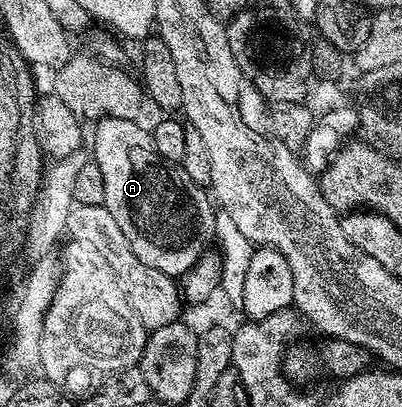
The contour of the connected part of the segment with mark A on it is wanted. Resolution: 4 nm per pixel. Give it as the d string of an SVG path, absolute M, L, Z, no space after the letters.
M106 116L98 119L94 123L95 126L95 154L93 150L93 161L101 168L101 176L105 176L105 200L103 205L107 207L109 212L113 212L113 220L117 220L117 228L125 236L125 240L129 244L129 248L137 256L137 260L141 260L149 268L157 268L157 272L165 272L172 276L182 276L189 272L189 268L193 268L193 264L197 264L197 260L208 249L207 246L215 237L215 216L216 207L213 205L213 198L204 187L198 186L192 178L183 170L182 165L166 162L161 156L161 152L157 152L157 144L151 138L151 130L143 127L139 122L130 122L121 118L108 118Z

